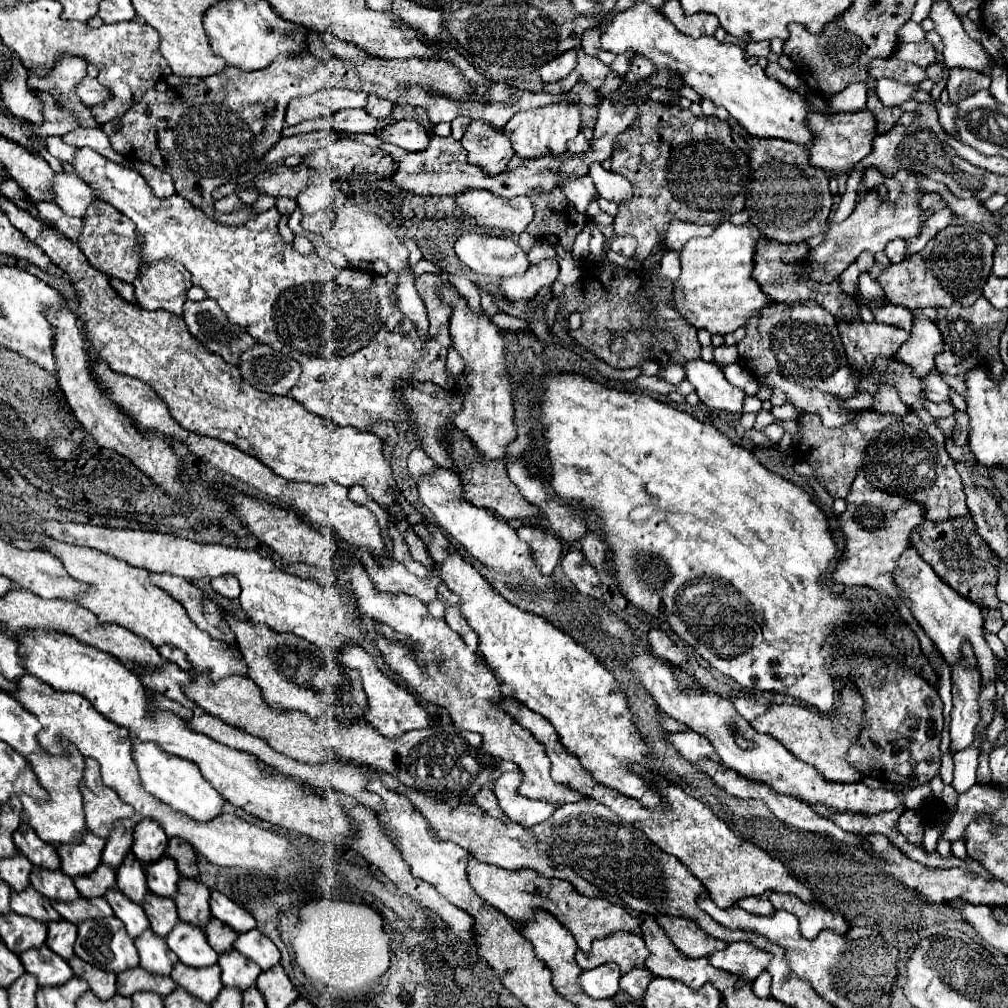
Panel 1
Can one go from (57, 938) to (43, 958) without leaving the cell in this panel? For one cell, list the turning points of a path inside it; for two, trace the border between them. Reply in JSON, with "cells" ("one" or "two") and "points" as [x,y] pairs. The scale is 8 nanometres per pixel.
{"cells":"two","points":[[45,944],[56,955],[59,955],[60,957],[62,957],[62,959],[64,959],[64,961],[68,962]]}

